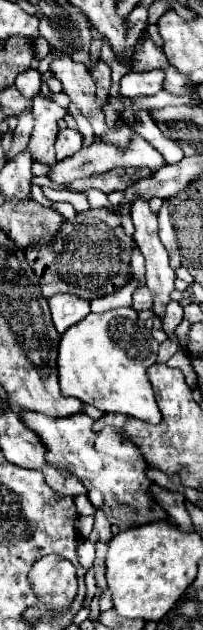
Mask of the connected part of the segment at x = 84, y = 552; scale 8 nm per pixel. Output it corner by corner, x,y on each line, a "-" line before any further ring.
83,539
83,541
79,543
77,557
79,557
79,563
81,563
85,569
91,569
91,567
93,567
93,559
95,559
95,547
93,547
93,543
89,543
87,539

